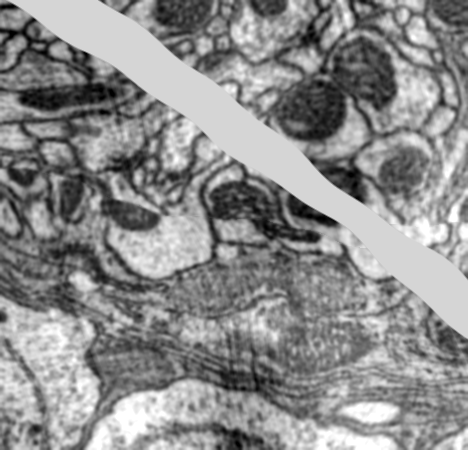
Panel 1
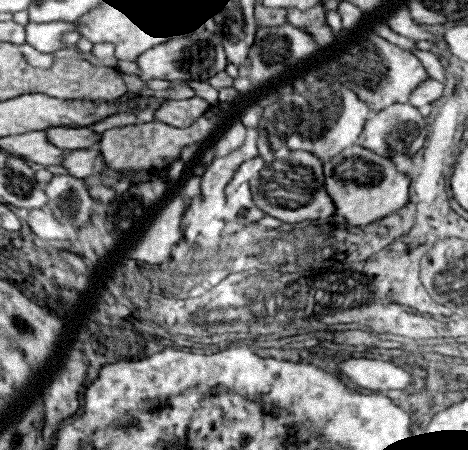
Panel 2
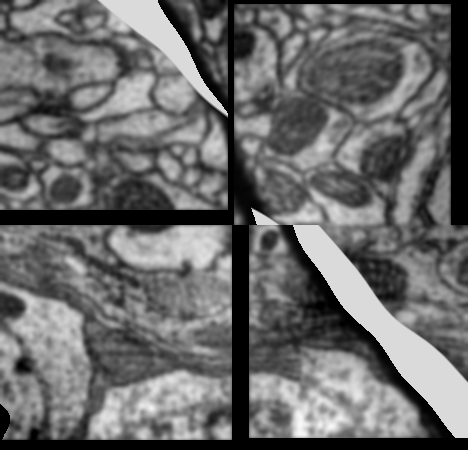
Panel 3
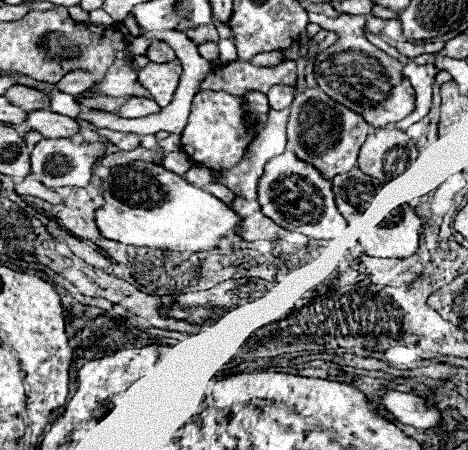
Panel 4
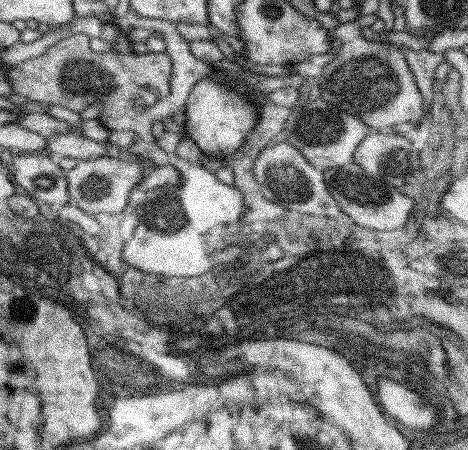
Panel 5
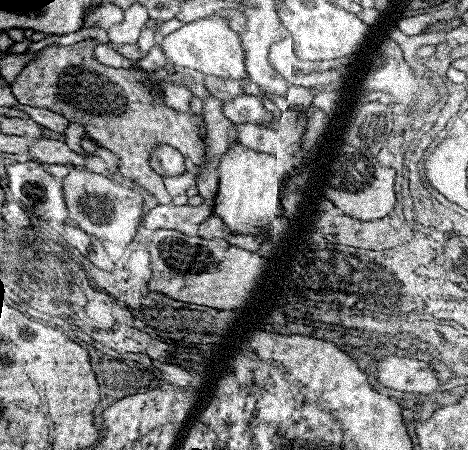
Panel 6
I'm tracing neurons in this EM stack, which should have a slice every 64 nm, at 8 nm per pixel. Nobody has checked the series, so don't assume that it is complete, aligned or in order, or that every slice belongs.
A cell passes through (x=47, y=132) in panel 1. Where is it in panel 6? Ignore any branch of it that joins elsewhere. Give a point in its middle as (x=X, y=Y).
(x=13, y=126)

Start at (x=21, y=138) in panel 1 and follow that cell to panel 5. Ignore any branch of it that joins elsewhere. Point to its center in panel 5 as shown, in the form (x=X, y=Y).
(x=11, y=136)

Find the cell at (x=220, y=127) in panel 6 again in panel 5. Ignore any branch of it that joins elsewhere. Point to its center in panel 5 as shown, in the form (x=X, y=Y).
(x=187, y=68)

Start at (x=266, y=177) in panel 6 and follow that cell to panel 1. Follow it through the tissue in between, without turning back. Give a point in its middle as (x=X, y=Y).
(x=179, y=136)

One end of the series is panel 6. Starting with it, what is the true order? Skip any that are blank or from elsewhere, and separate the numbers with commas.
6, 5, 4, 3, 2, 1

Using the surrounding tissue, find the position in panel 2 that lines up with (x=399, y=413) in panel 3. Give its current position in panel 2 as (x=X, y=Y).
(x=384, y=420)

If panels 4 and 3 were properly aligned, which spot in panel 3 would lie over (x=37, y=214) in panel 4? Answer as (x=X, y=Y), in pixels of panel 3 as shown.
(x=54, y=243)

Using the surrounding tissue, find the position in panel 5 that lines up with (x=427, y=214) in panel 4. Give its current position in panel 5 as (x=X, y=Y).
(x=409, y=196)

